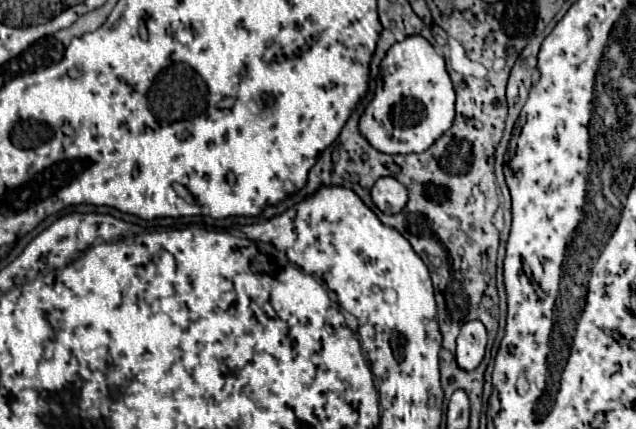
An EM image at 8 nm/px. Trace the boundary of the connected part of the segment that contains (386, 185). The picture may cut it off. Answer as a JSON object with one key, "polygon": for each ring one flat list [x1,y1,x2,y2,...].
{"polygon":[[380,177,372,187,372,201,382,213,394,215,406,207,408,191,394,177]]}

